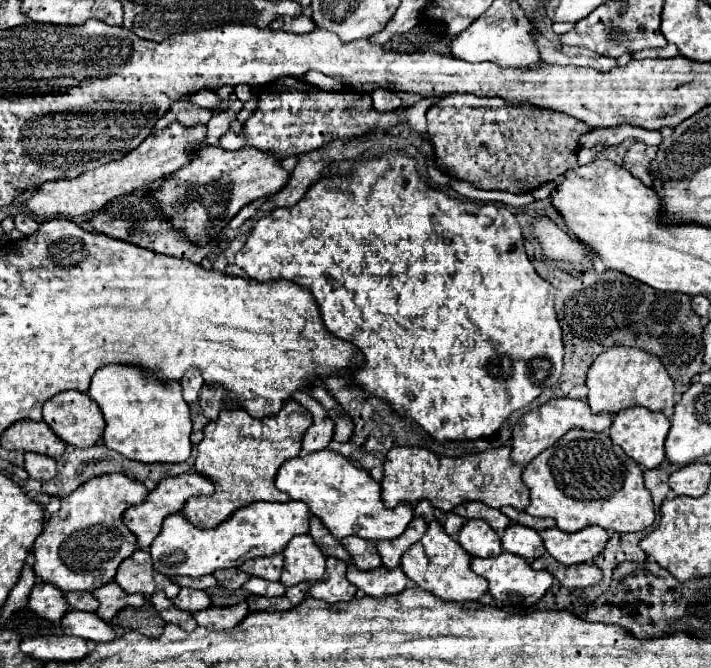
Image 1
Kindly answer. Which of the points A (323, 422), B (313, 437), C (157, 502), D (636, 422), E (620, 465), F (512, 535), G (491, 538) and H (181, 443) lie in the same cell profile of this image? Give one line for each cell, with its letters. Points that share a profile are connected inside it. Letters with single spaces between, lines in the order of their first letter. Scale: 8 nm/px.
A B
C
D
E
F
G
H

